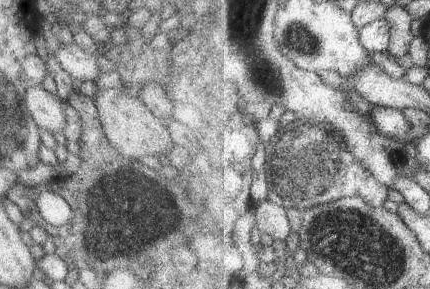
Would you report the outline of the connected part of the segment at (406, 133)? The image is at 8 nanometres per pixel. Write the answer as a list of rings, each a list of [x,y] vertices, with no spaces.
[[[375,106],[370,113],[370,119],[372,119],[382,133],[403,142],[413,141],[411,123],[400,108]]]

